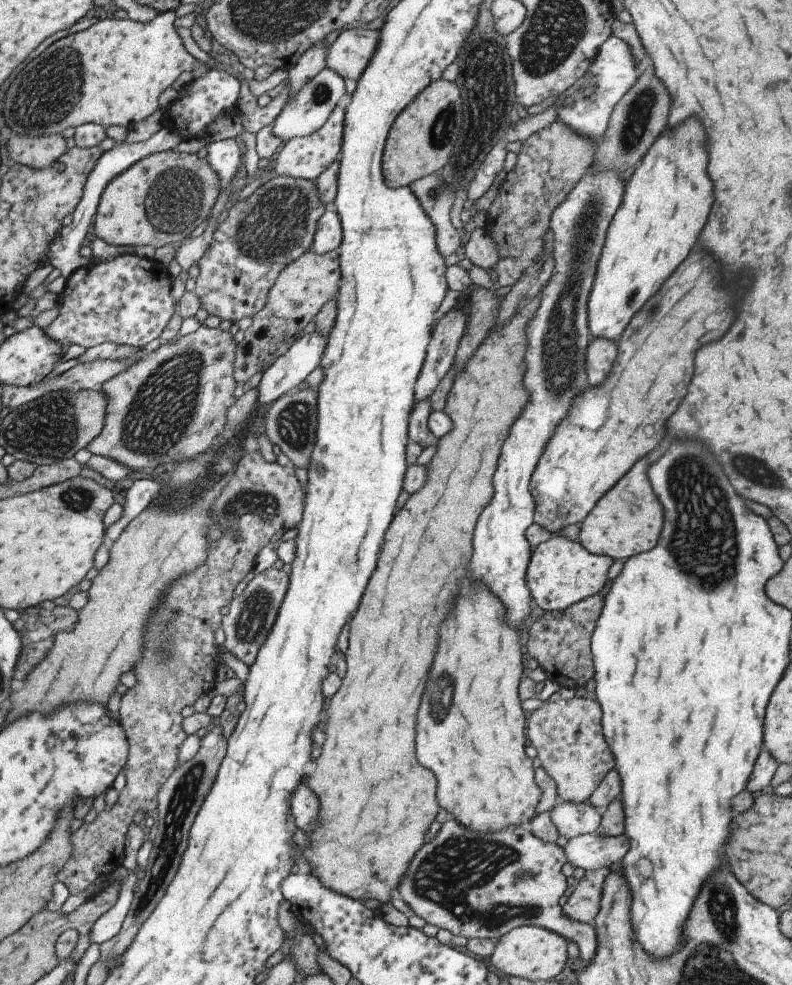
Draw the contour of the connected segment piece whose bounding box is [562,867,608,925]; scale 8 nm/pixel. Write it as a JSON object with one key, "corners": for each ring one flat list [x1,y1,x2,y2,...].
{"corners":[[608,867,587,870,562,907,563,913,572,920,592,925,601,905,601,892,607,874]]}

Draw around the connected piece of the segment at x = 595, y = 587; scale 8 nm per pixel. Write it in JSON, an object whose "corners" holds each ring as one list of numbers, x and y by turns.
{"corners":[[552,534,531,553,526,580,531,598,544,611,562,612,578,601,595,595,604,588,608,580,608,570,614,562,606,555,593,555,579,542]]}

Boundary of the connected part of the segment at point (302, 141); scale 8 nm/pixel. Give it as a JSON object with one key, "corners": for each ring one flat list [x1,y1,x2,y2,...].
{"corners":[[341,103,332,111,320,130,308,136,294,137,287,140,282,150,278,152,276,166,274,166,276,172,283,177,315,181,334,161,338,160,338,156,341,154,344,117,344,104]]}

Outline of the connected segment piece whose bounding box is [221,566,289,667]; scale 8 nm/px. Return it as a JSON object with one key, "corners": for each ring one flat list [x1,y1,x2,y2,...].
{"corners":[[274,566,255,574,254,578,246,584,242,594,231,600,228,613,223,615,221,626,226,640,224,640,222,650,227,648,236,658,242,660,249,667,251,666,275,623,280,605,289,587,288,583,288,574]]}

